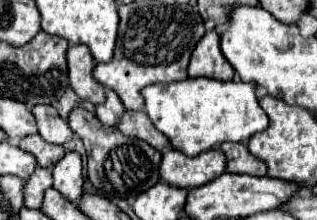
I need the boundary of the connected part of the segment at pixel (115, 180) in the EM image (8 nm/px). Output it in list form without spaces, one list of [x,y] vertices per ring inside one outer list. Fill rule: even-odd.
[[[75,108],[69,112],[67,116],[67,124],[69,128],[83,140],[83,146],[85,150],[89,152],[87,156],[87,178],[89,182],[93,184],[93,188],[109,198],[109,200],[129,200],[129,198],[135,198],[139,196],[143,190],[149,190],[151,186],[155,186],[155,182],[159,182],[159,162],[161,162],[161,152],[151,148],[147,142],[143,140],[137,140],[137,138],[129,138],[129,136],[123,136],[121,132],[117,130],[111,130],[107,126],[103,126],[95,114],[87,112],[85,108]]]

